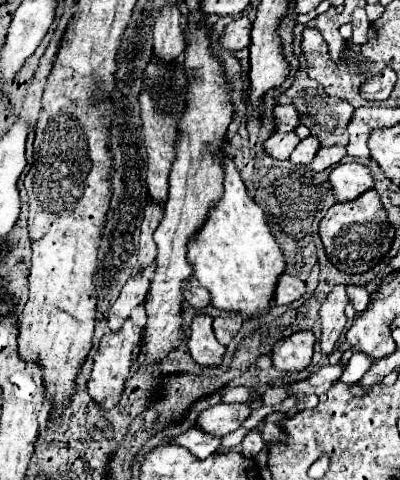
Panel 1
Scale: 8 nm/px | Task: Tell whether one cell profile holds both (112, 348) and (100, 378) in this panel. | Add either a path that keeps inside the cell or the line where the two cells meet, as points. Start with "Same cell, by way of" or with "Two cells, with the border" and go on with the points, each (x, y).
Same cell, by way of (105, 364)

